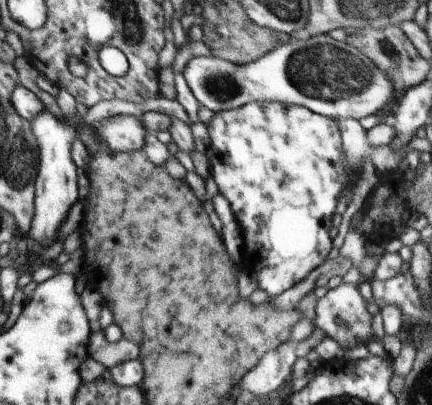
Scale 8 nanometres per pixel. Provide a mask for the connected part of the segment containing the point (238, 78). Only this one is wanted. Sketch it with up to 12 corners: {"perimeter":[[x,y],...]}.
{"perimeter":[[328,34],[250,64],[196,56],[216,113],[260,100],[358,120],[394,105],[385,71]]}

